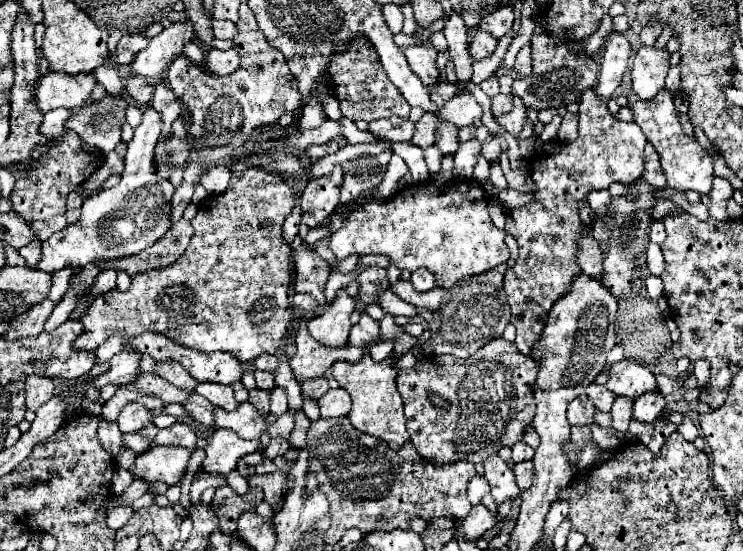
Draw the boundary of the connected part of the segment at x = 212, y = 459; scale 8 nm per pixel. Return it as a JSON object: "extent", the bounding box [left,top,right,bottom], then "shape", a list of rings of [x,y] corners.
{"extent":[202,429,260,475],"shape":[[[216,429],[212,437],[208,437],[206,459],[202,461],[202,471],[208,471],[212,475],[234,471],[238,459],[248,453],[258,451],[258,447],[260,447],[258,441],[242,439],[232,429]]]}

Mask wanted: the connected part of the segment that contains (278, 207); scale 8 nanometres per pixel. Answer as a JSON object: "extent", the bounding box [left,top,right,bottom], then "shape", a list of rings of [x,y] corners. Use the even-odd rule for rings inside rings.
{"extent":[76,167,296,363],"shape":[[[250,167],[244,177],[232,177],[224,193],[210,195],[204,201],[206,203],[198,205],[198,213],[192,219],[194,237],[190,239],[188,249],[164,269],[134,275],[126,293],[114,289],[112,293],[98,297],[80,319],[84,331],[78,337],[76,347],[94,351],[110,335],[126,333],[128,337],[136,337],[144,331],[152,331],[204,353],[232,353],[240,363],[248,363],[262,353],[276,353],[280,349],[284,333],[294,319],[288,303],[292,247],[284,243],[282,237],[282,223],[296,203],[292,187],[288,187],[278,173]]]}

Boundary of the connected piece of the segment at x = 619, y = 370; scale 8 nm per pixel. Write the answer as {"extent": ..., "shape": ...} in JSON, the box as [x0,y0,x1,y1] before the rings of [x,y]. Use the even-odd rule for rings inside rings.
{"extent":[606,359,660,399],"shape":[[[632,359],[618,361],[610,367],[610,379],[606,387],[614,395],[622,395],[628,399],[638,399],[644,393],[660,393],[656,377]]]}

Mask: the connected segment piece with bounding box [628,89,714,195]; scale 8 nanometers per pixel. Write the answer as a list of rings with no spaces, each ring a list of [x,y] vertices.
[[[664,89],[654,99],[648,99],[648,101],[640,101],[638,97],[632,97],[632,93],[630,93],[628,101],[630,101],[628,107],[634,113],[634,123],[640,125],[640,129],[644,131],[644,135],[648,137],[648,141],[654,145],[654,149],[660,155],[662,169],[668,179],[668,187],[676,189],[676,191],[692,189],[692,191],[698,191],[700,195],[708,195],[712,191],[712,181],[714,181],[712,159],[698,145],[696,139],[692,139],[684,133],[682,125],[678,123],[678,111],[674,107],[672,93],[668,89]]]

